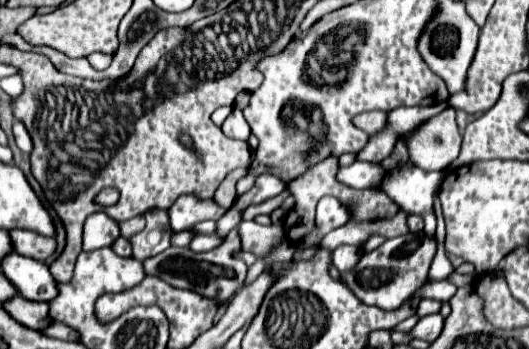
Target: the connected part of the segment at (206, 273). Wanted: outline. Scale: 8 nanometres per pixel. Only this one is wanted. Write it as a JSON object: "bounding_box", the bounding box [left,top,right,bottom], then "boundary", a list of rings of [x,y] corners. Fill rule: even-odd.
{"bounding_box":[142,230,248,304],"boundary":[[[232,230],[226,236],[226,242],[212,252],[196,254],[190,248],[170,248],[158,256],[144,260],[142,264],[144,264],[146,276],[158,276],[160,280],[168,282],[174,288],[188,288],[198,294],[216,298],[220,304],[224,304],[238,288],[242,288],[244,278],[246,278],[246,270],[248,270],[248,266],[240,258],[234,258],[236,250],[240,250],[240,240],[238,240],[236,230]]]}

